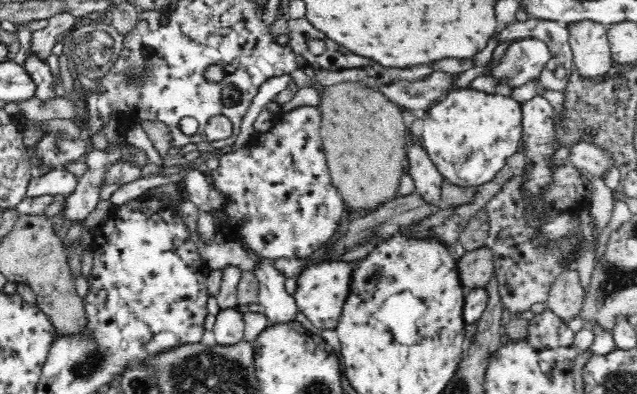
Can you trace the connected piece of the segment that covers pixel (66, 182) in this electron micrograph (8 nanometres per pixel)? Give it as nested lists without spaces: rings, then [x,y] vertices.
[[[54,168],[48,174],[31,176],[25,195],[30,198],[45,194],[61,194],[66,197],[74,192],[78,181],[78,177],[63,168]]]

